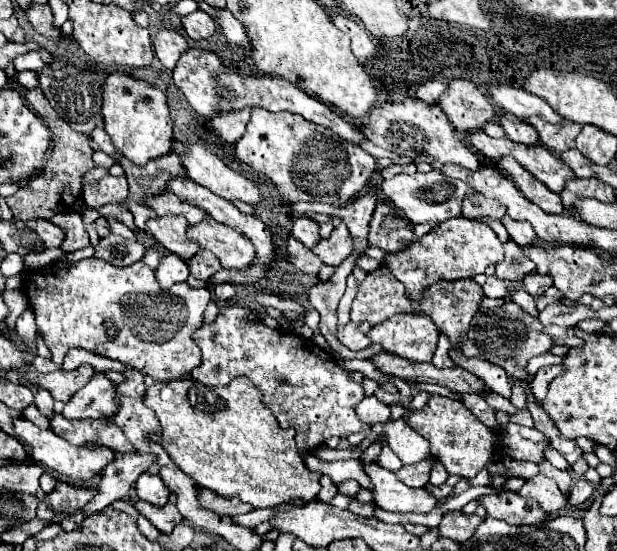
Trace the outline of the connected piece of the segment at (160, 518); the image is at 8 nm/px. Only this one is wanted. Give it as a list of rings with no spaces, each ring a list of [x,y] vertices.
[[[171,496],[169,502],[167,502],[167,506],[163,506],[163,508],[151,506],[149,502],[143,502],[143,500],[139,500],[139,502],[135,504],[135,508],[139,510],[139,514],[143,514],[143,516],[145,516],[155,528],[159,528],[163,534],[171,534],[173,526],[179,524],[179,522],[183,522],[183,516],[179,514],[179,510],[177,510],[177,506],[175,506],[175,496]]]

